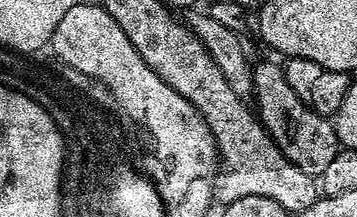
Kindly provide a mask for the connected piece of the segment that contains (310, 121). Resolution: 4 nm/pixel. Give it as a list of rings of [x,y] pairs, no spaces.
[[[273,61],[264,64],[256,63],[253,68],[253,108],[259,117],[263,129],[273,138],[273,142],[305,174],[319,178],[328,168],[329,162],[337,158],[341,143],[335,133],[335,125],[326,116],[314,112],[293,92],[286,81],[284,69]]]

